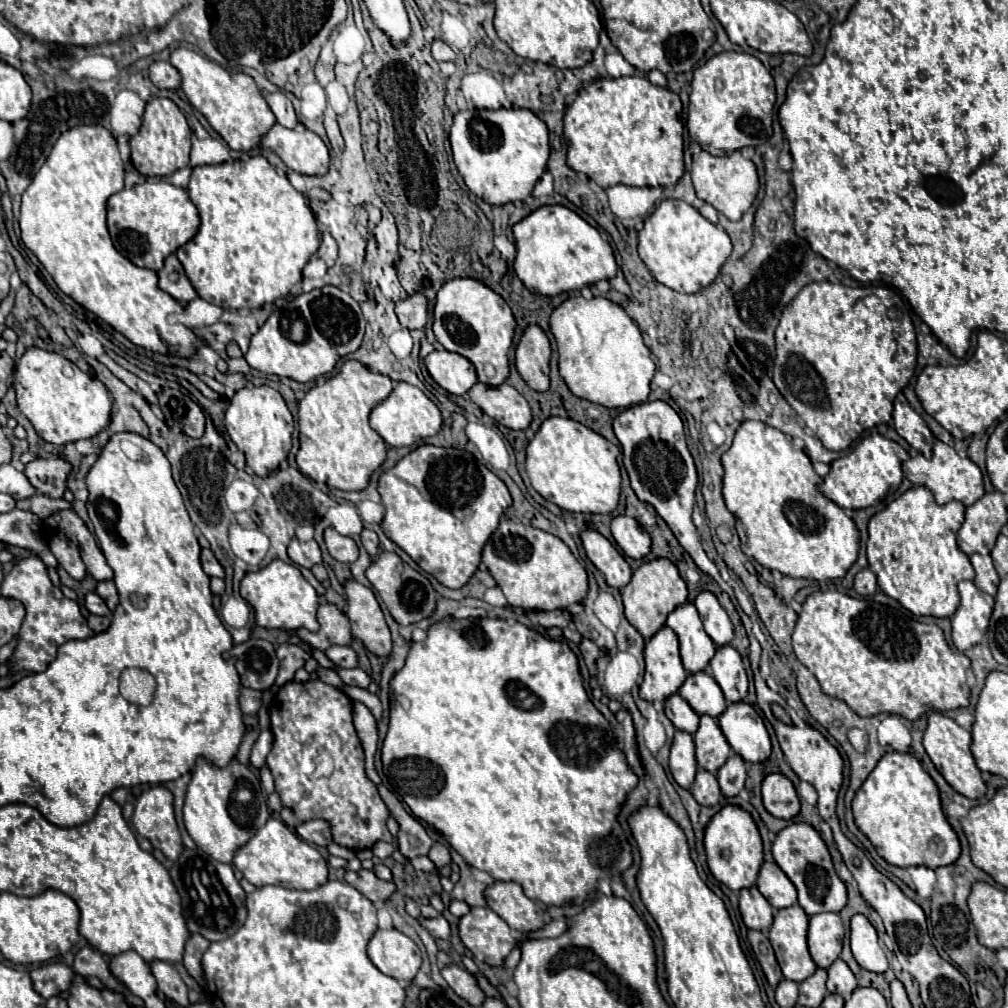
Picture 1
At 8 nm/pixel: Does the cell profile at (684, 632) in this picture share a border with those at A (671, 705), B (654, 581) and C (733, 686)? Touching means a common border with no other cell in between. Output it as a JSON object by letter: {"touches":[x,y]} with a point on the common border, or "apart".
{"A":"apart","B":{"touches":[673,609]},"C":{"touches":[712,656]}}

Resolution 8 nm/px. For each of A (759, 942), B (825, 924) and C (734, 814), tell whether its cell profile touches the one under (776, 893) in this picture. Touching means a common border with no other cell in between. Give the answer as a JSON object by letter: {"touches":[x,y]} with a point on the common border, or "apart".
{"A":"apart","B":"apart","C":{"touches":[758,871]}}

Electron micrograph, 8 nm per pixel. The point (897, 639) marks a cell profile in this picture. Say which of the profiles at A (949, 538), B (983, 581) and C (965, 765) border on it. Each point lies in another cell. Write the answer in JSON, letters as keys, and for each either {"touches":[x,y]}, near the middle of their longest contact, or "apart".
{"A":{"touches":[907,609]},"B":"apart","C":{"touches":[937,711]}}

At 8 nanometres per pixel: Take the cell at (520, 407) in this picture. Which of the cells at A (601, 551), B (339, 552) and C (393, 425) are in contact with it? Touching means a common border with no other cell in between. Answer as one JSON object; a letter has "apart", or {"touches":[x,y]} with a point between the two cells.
{"A":"apart","B":"apart","C":"apart"}

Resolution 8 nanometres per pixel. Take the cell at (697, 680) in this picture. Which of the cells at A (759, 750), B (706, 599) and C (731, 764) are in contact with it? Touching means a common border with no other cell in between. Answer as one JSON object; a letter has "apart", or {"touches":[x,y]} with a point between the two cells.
{"A":{"touches":[722,710]},"B":"apart","C":"apart"}

